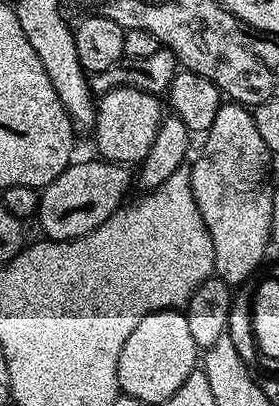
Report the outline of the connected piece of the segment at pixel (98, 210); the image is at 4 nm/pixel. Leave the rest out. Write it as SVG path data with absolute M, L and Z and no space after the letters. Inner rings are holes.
M94 160L70 162L55 181L42 188L35 223L41 226L40 234L44 238L67 241L83 237L103 225L103 221L107 221L107 217L124 204L123 199L131 185L132 170L126 164Z

